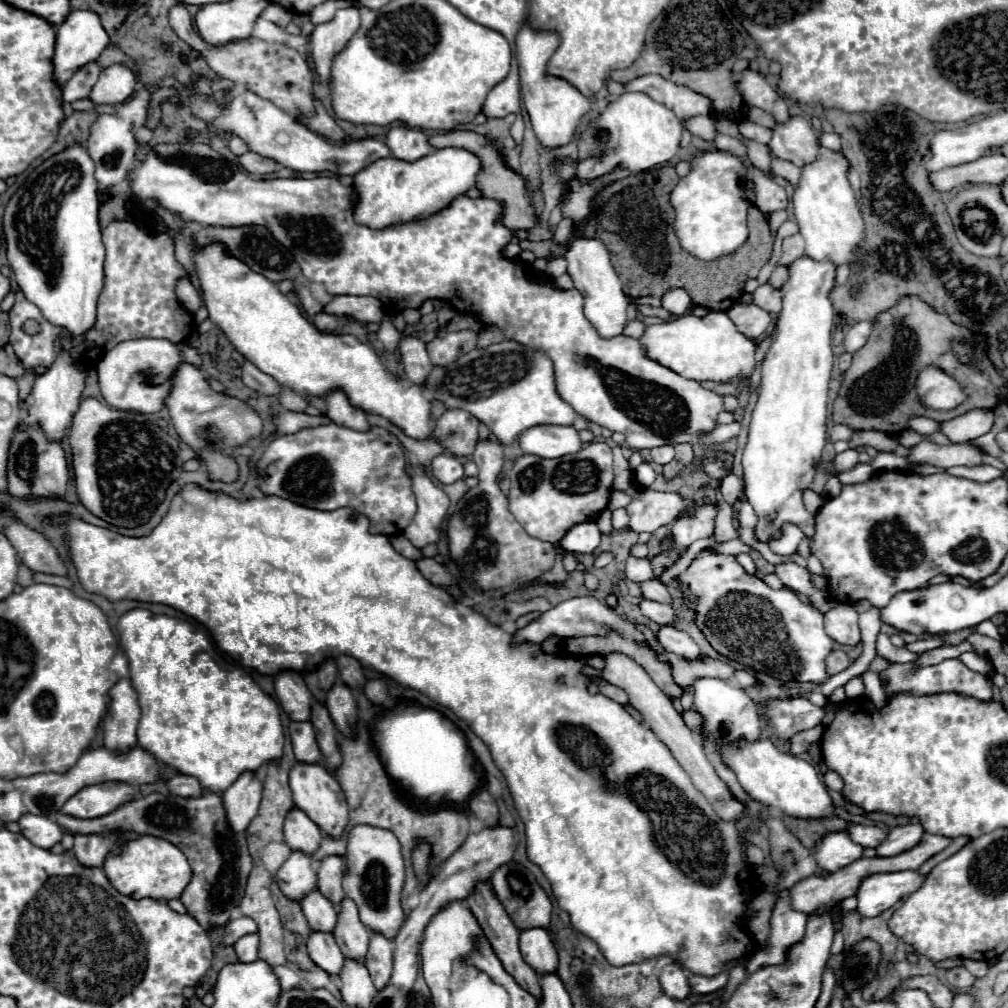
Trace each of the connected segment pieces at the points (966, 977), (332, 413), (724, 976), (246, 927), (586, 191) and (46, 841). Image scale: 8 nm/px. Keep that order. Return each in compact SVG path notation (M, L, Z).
M956 966L956 968L946 970L946 980L948 980L950 988L954 988L954 990L970 988L976 982L976 978L964 966Z
M328 390L324 394L324 400L328 404L328 412L326 416L340 424L340 426L348 426L352 430L368 430L368 420L366 420L366 412L352 406L348 396L342 392L342 390Z
M720 972L718 976L694 976L694 974L688 974L688 982L690 982L694 992L710 994L710 992L720 990L728 982L728 972Z
M240 916L240 918L234 918L230 920L226 926L224 926L224 946L232 946L238 938L246 936L246 934L254 934L256 932L256 922L252 918L246 918L246 916Z
M576 178L570 182L570 192L568 196L562 196L564 202L564 216L572 218L574 224L578 226L588 214L590 214L590 204L592 198L596 194L596 190L592 188L592 184L580 184Z
M24 814L20 820L20 830L22 834L38 848L44 848L44 850L50 850L54 844L62 842L62 836L64 836L64 830L54 822L50 820L48 816L34 816L34 814Z

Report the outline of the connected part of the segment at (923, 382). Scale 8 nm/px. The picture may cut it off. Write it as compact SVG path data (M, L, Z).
M936 366L920 370L916 378L916 392L920 402L932 410L952 410L964 402L964 394L956 380Z

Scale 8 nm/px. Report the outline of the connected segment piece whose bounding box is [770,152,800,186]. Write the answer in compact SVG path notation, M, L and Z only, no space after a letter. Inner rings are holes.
M770 152L770 158L772 158L772 172L774 172L776 176L786 178L786 180L788 180L792 186L796 186L798 176L800 176L800 168L798 168L796 164L788 162L788 160L782 160L782 158L774 156L772 152Z

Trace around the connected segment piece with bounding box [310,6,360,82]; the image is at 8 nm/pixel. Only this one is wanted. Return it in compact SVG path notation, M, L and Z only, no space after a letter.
M340 8L336 10L330 22L318 24L312 32L312 56L316 62L316 72L324 82L330 82L330 64L332 58L348 44L348 40L360 28L358 8Z

